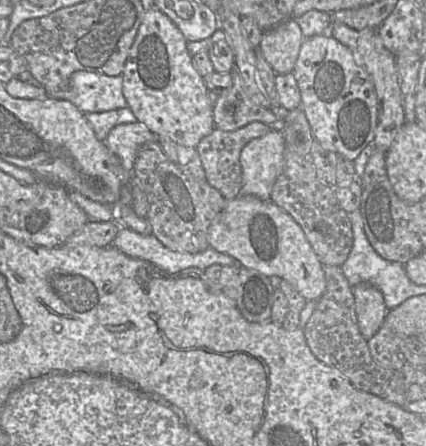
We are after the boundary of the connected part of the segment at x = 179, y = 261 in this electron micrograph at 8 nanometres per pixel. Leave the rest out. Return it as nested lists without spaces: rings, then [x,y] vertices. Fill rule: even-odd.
[[[127,228],[120,230],[110,246],[130,257],[148,261],[161,271],[172,275],[189,268],[205,270],[213,265],[234,266],[238,264],[237,260],[233,257],[218,252],[209,246],[206,250],[195,254],[175,252],[165,247],[153,234],[144,235]]]

